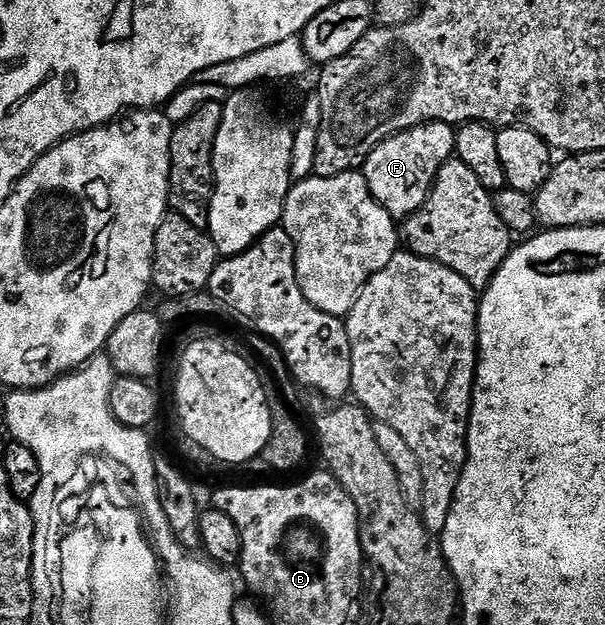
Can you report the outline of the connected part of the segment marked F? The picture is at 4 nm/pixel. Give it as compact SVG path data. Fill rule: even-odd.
M428 121L425 125L418 125L412 129L406 129L404 133L395 133L389 139L385 139L376 149L367 156L367 162L362 167L363 177L367 181L369 191L375 196L375 202L389 215L396 219L412 217L419 208L427 202L431 194L431 186L435 183L441 167L452 160L455 152L456 130L446 125L444 121Z

